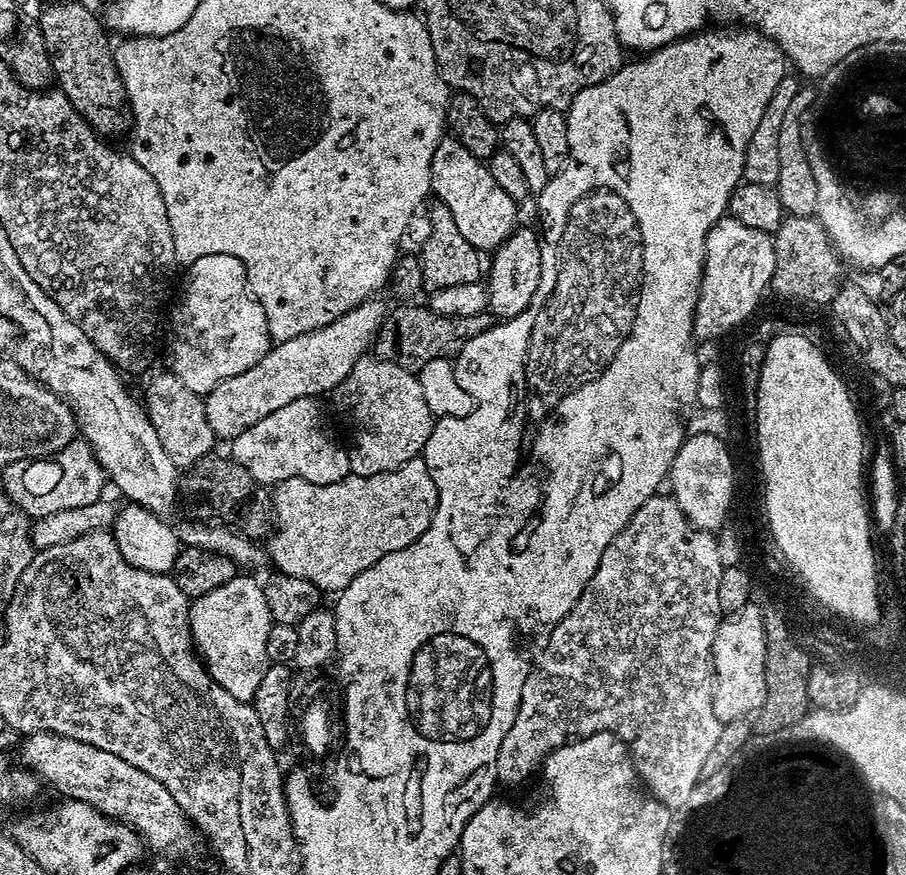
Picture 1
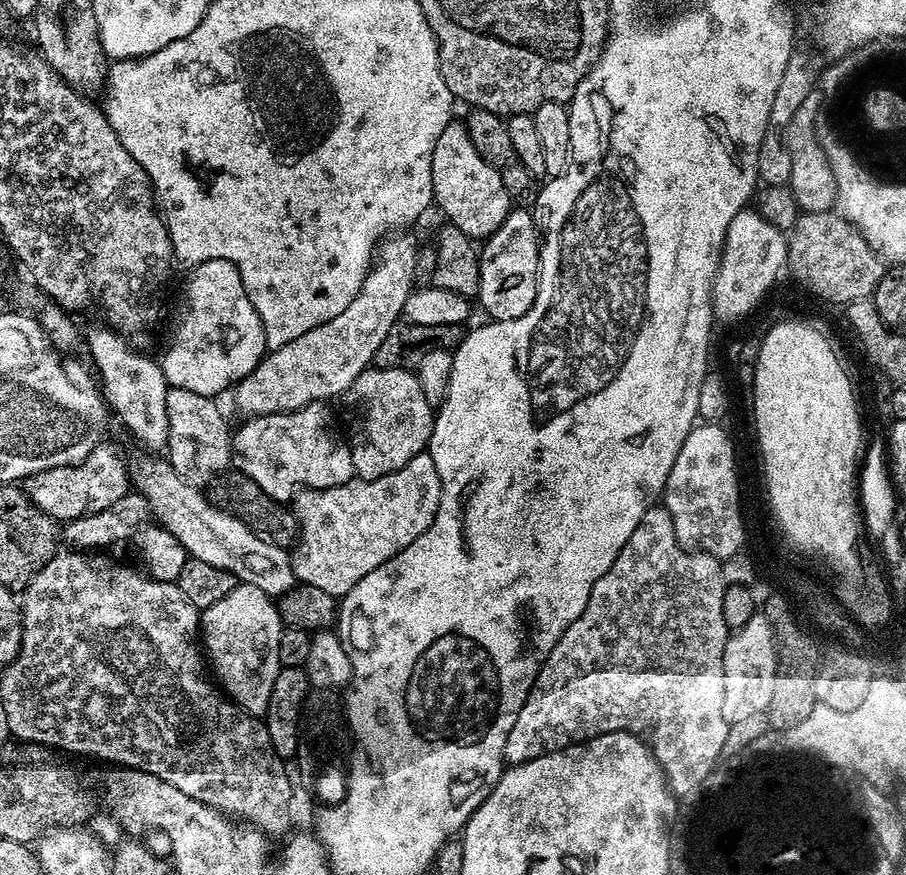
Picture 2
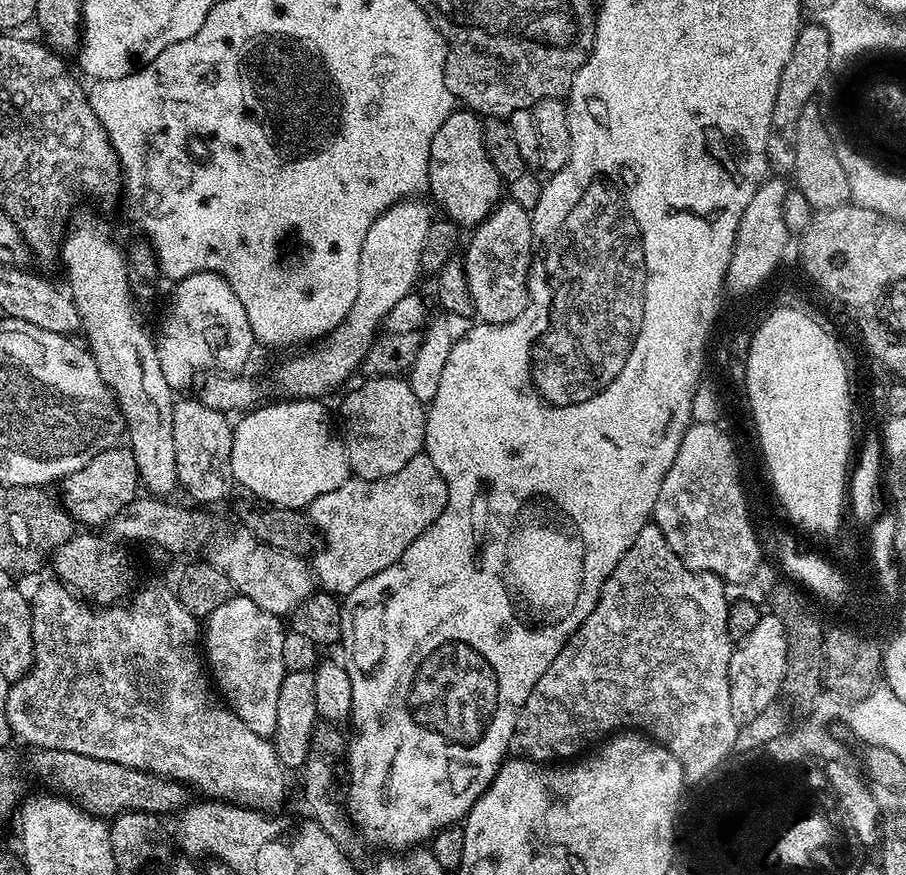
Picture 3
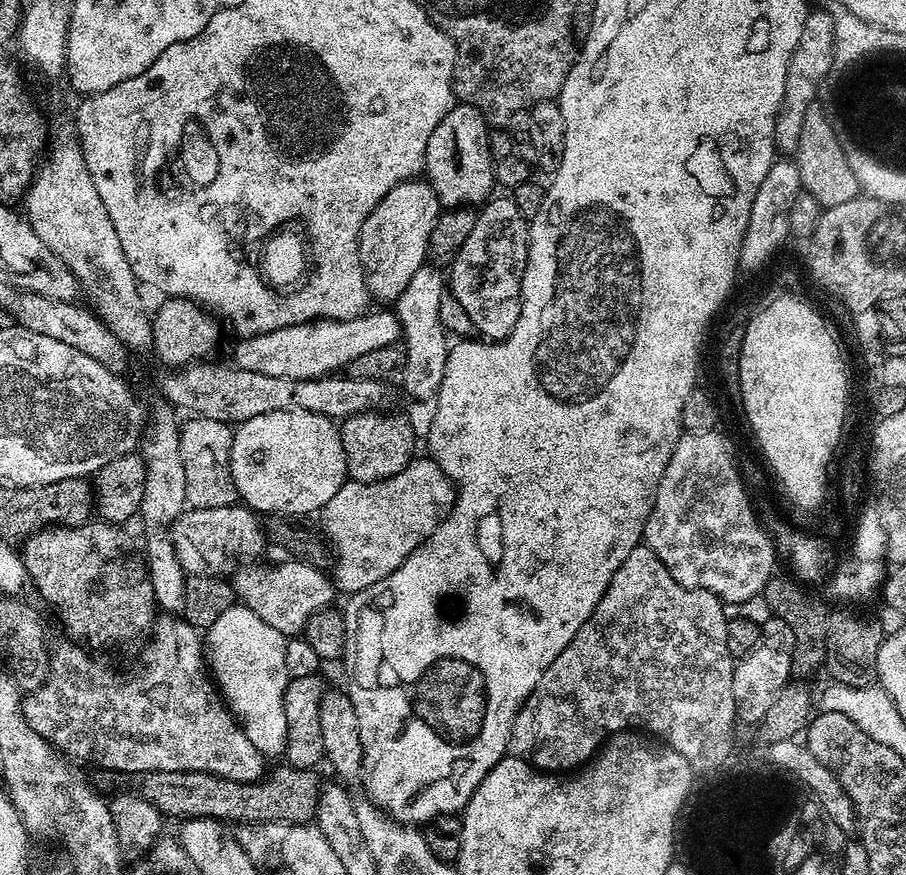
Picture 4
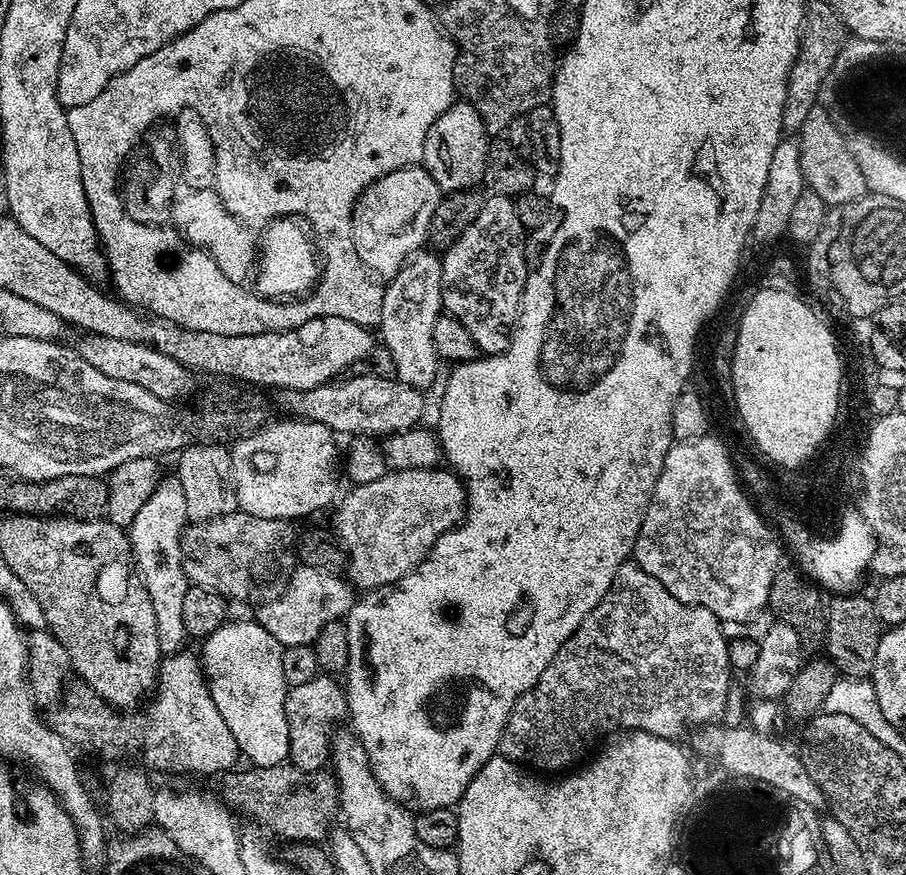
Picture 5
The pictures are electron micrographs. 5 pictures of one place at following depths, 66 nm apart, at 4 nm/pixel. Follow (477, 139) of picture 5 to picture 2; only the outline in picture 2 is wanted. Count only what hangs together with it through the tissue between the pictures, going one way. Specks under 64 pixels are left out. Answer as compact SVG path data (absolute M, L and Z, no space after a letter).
M453 122L438 134L438 142L434 142L432 155L432 195L435 207L444 211L444 220L453 224L462 234L480 242L508 217L514 205L506 194L506 186L502 186L501 169L490 166L478 150L474 150L474 142L470 142L470 134L463 123Z

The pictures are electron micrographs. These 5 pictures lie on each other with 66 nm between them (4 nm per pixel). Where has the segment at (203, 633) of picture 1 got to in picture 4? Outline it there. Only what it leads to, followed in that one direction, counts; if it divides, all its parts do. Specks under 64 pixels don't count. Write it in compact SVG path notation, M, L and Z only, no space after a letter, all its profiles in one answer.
M233 604L230 610L226 610L217 622L212 623L206 630L204 641L209 671L229 712L235 716L250 742L257 746L265 757L279 757L283 753L287 741L284 698L285 688L290 679L286 674L285 646L288 638L274 629L274 626L267 625L262 618L258 617L258 614L254 614L248 607Z

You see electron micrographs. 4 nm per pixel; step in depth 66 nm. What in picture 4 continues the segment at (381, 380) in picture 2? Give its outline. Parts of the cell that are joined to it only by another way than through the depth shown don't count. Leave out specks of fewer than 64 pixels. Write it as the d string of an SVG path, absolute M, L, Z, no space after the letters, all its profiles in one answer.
M373 410L349 416L339 425L342 450L346 454L348 480L363 484L382 482L398 474L412 459L416 448L416 432L404 416L387 416L387 411Z

